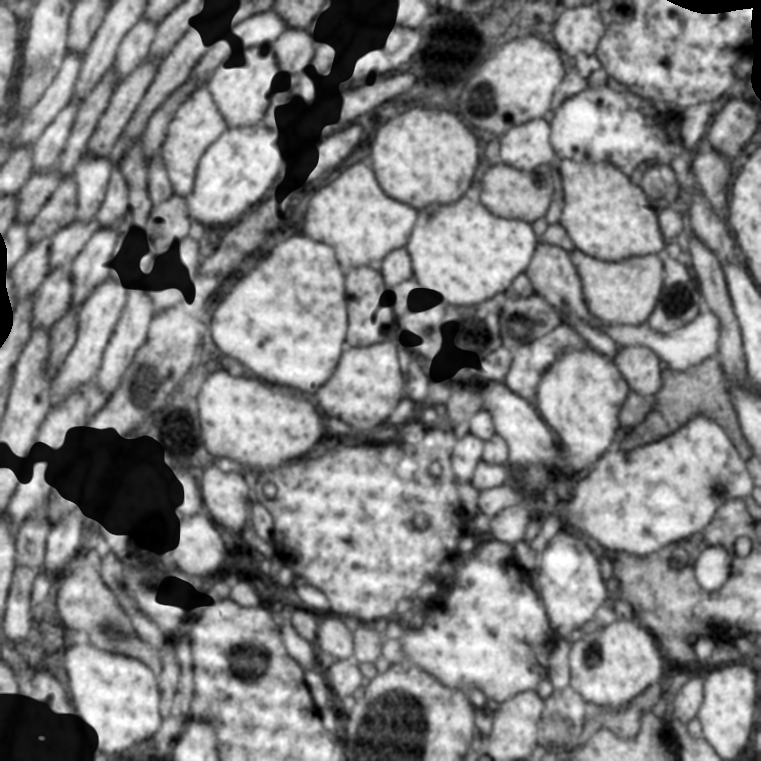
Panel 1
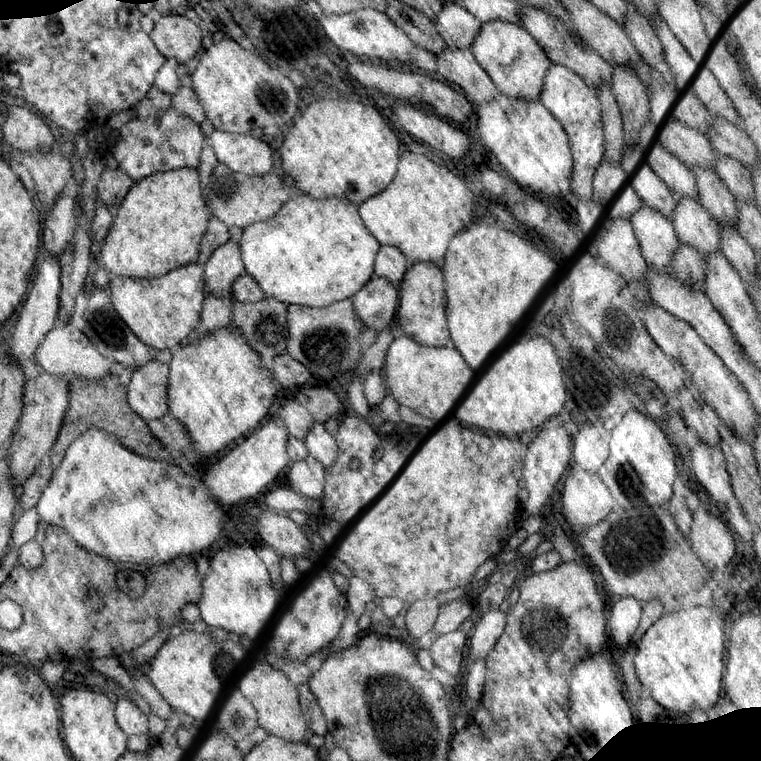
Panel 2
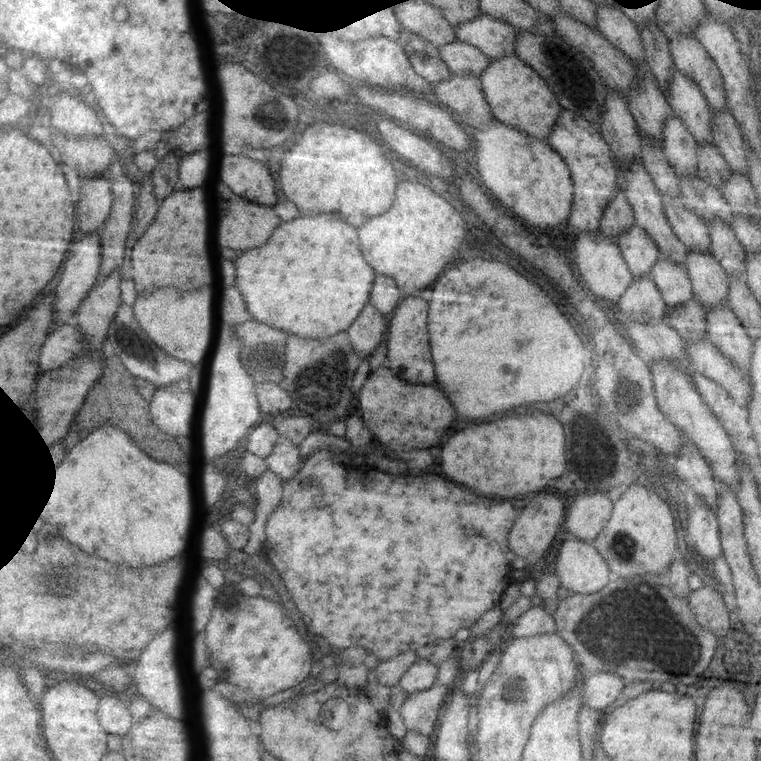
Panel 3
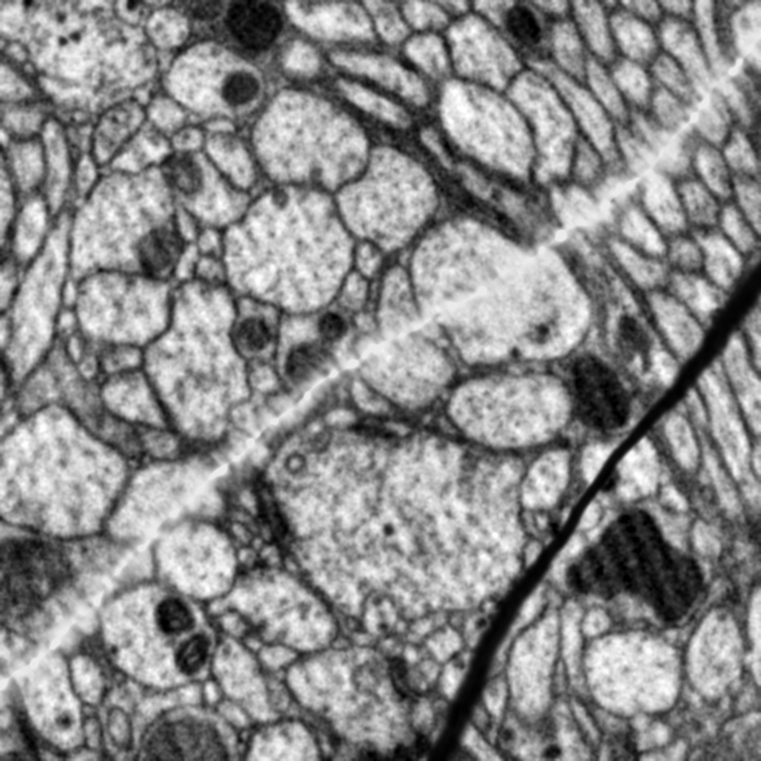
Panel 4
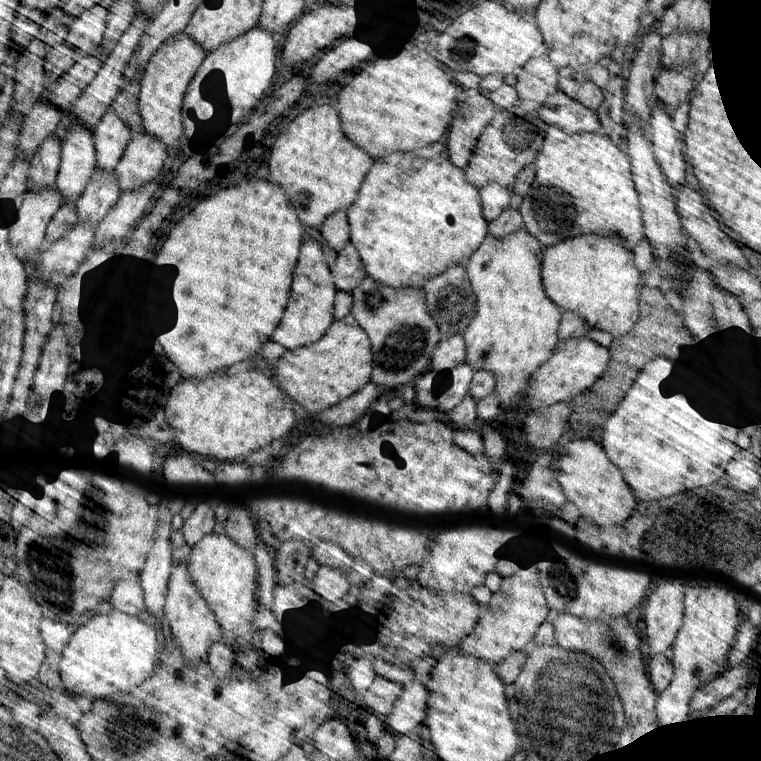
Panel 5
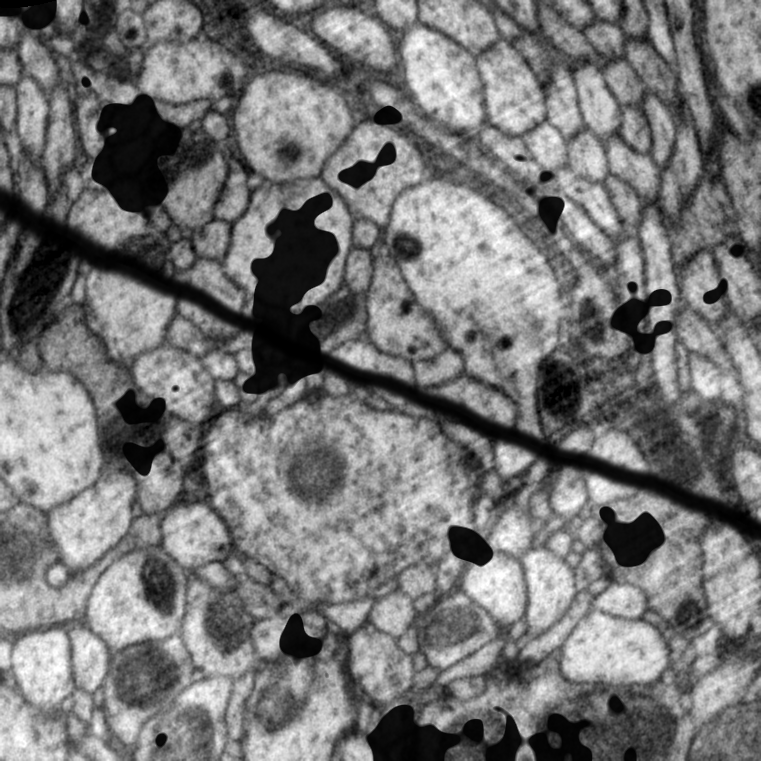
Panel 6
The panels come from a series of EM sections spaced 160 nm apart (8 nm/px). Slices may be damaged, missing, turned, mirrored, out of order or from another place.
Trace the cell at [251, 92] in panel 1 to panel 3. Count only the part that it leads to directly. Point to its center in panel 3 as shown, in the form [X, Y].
[520, 100]

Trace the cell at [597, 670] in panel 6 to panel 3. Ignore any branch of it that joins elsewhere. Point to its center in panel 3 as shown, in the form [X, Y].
[651, 740]

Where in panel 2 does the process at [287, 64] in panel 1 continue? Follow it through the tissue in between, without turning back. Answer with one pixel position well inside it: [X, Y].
[458, 27]

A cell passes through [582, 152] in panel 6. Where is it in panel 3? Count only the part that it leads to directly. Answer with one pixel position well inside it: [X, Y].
[643, 302]

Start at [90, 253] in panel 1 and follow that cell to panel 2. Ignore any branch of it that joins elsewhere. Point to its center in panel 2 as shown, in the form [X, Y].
[652, 190]

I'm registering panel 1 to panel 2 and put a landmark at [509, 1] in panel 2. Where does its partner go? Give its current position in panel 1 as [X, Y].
[251, 13]

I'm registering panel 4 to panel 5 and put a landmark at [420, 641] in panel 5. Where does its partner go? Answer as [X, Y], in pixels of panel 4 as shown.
[338, 692]

